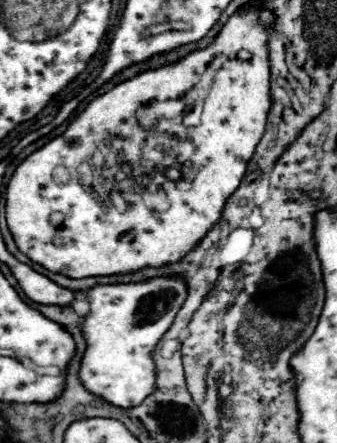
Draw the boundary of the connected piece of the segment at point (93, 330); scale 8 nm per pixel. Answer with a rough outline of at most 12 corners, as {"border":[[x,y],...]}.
{"border":[[98,285],[80,381],[122,409],[156,389],[154,347],[188,287]]}

